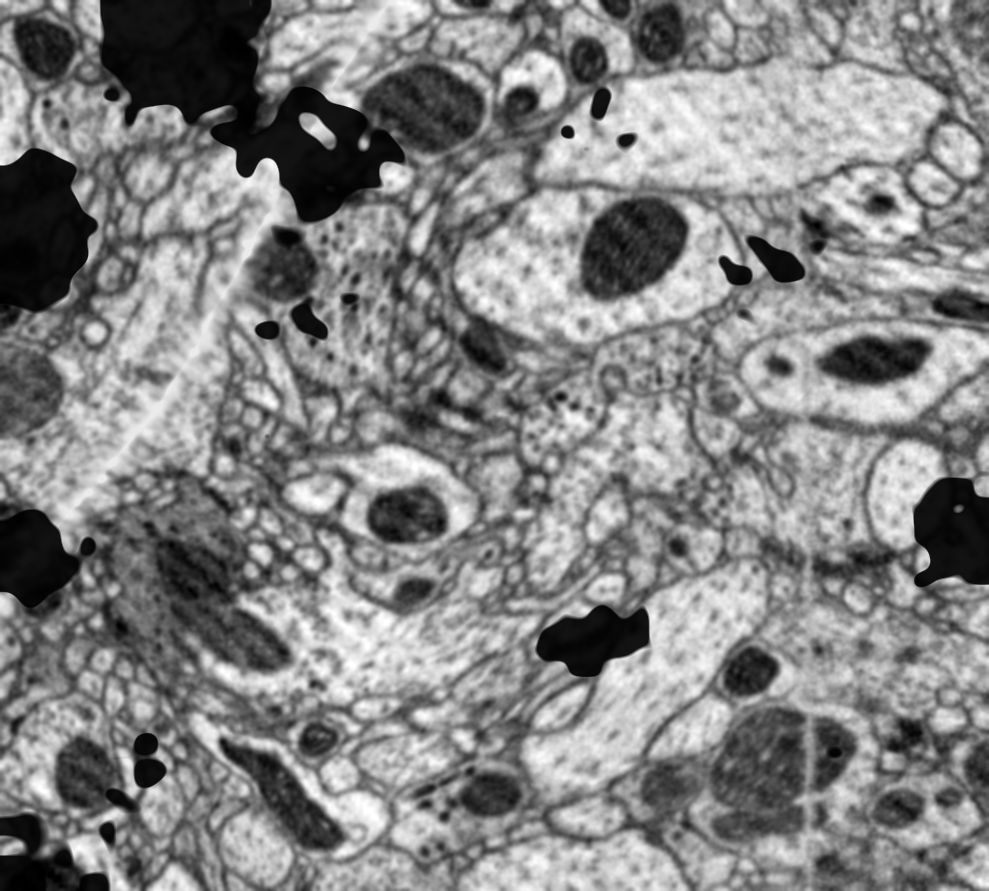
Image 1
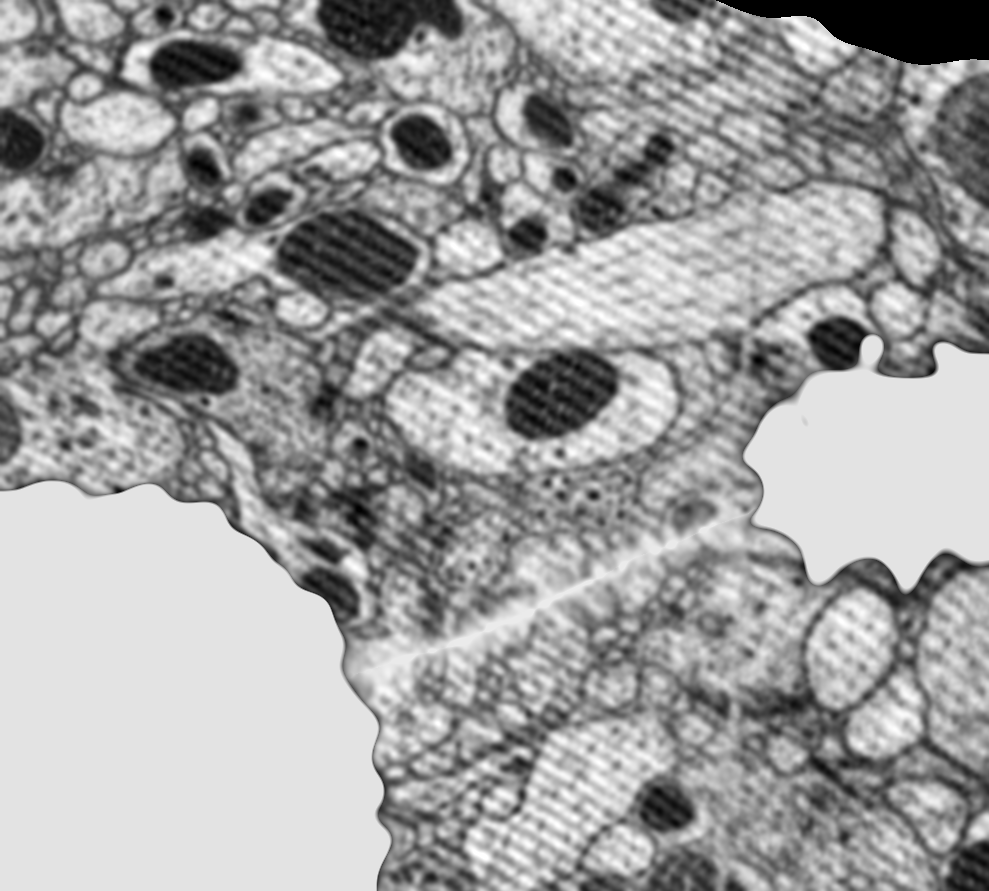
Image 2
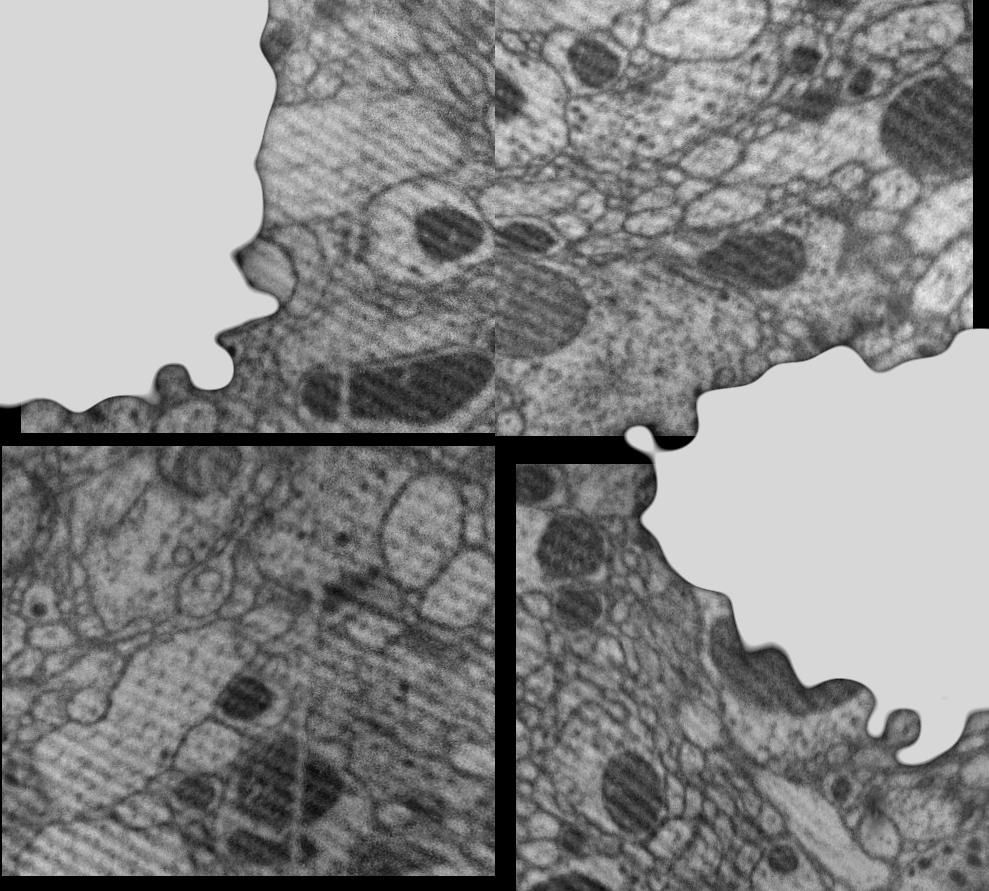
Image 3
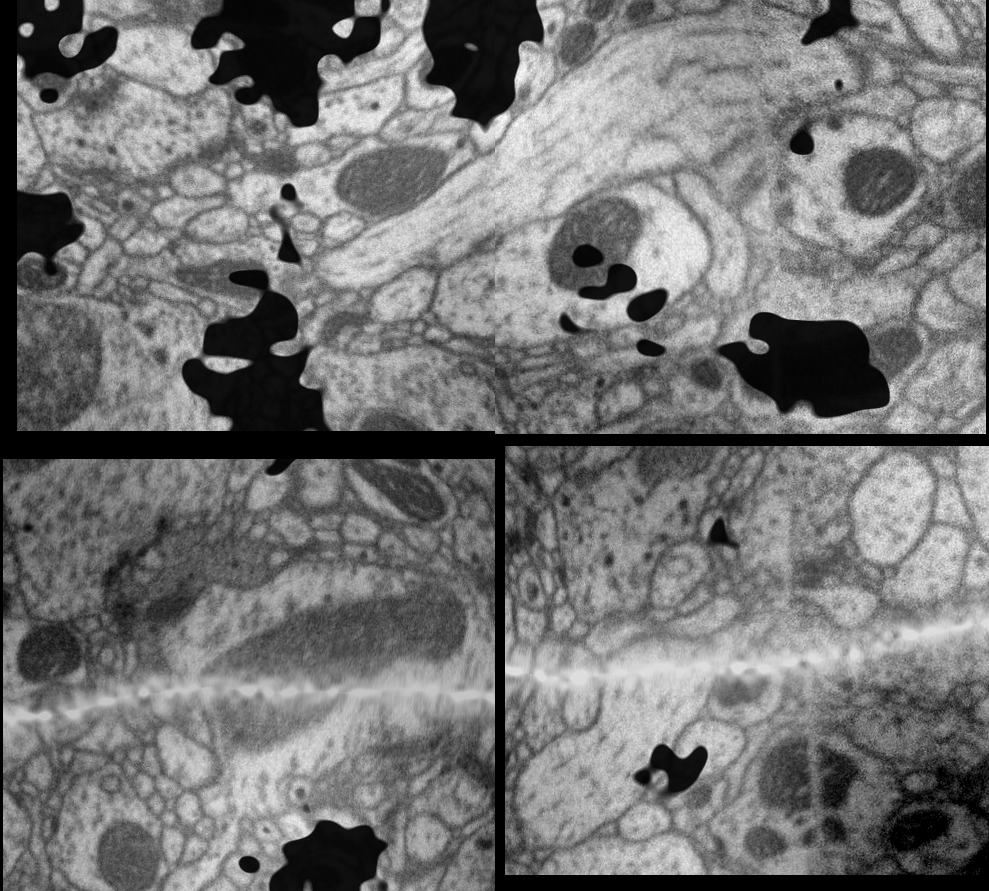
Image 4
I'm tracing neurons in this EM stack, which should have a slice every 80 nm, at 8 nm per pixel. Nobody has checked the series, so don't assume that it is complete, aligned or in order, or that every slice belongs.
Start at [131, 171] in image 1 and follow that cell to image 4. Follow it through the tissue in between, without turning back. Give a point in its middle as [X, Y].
[198, 180]

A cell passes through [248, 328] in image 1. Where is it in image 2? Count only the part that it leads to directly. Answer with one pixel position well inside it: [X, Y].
[327, 575]

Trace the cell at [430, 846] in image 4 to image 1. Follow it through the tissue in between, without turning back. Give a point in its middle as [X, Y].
[338, 773]

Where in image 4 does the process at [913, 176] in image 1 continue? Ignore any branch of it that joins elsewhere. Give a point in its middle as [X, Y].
[948, 129]

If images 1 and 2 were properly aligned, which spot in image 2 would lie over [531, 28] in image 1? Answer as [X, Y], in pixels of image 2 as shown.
[466, 200]

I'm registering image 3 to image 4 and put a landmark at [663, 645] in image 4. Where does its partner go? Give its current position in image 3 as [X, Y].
[200, 645]

